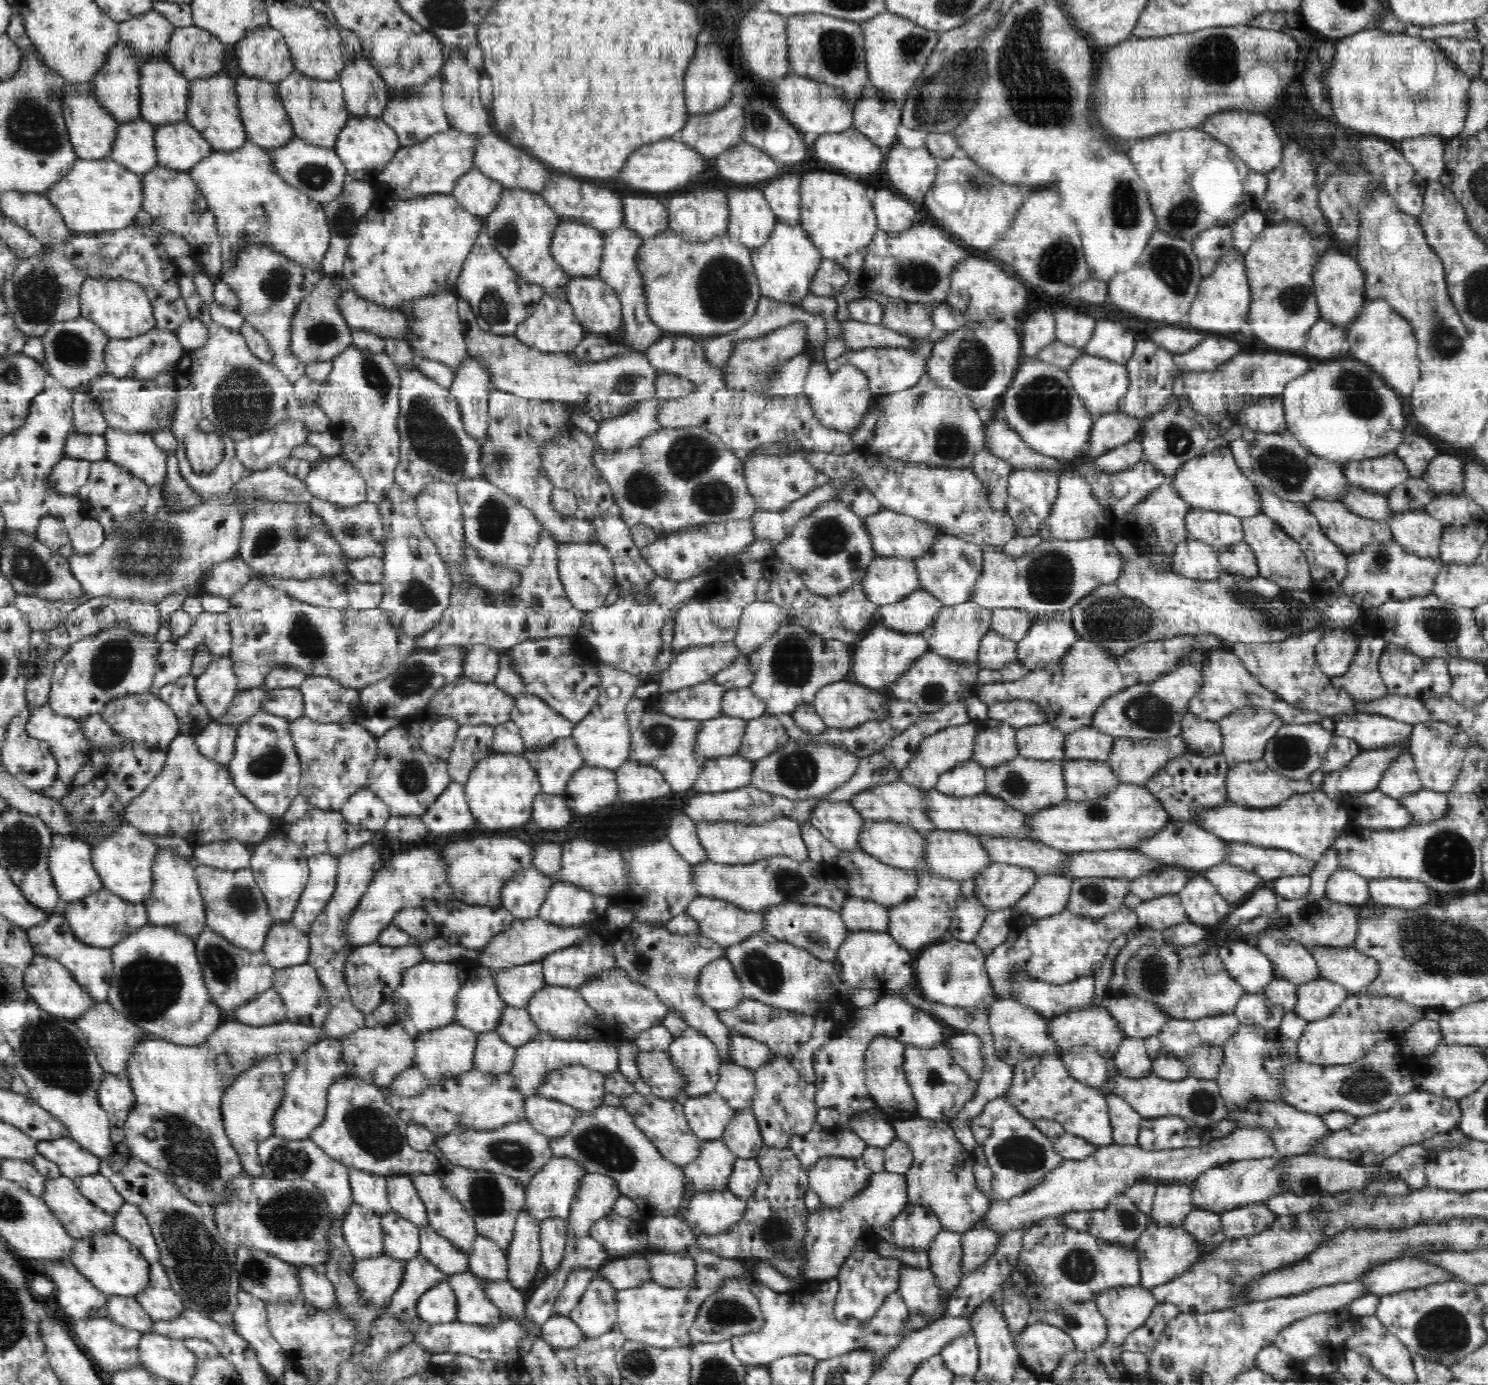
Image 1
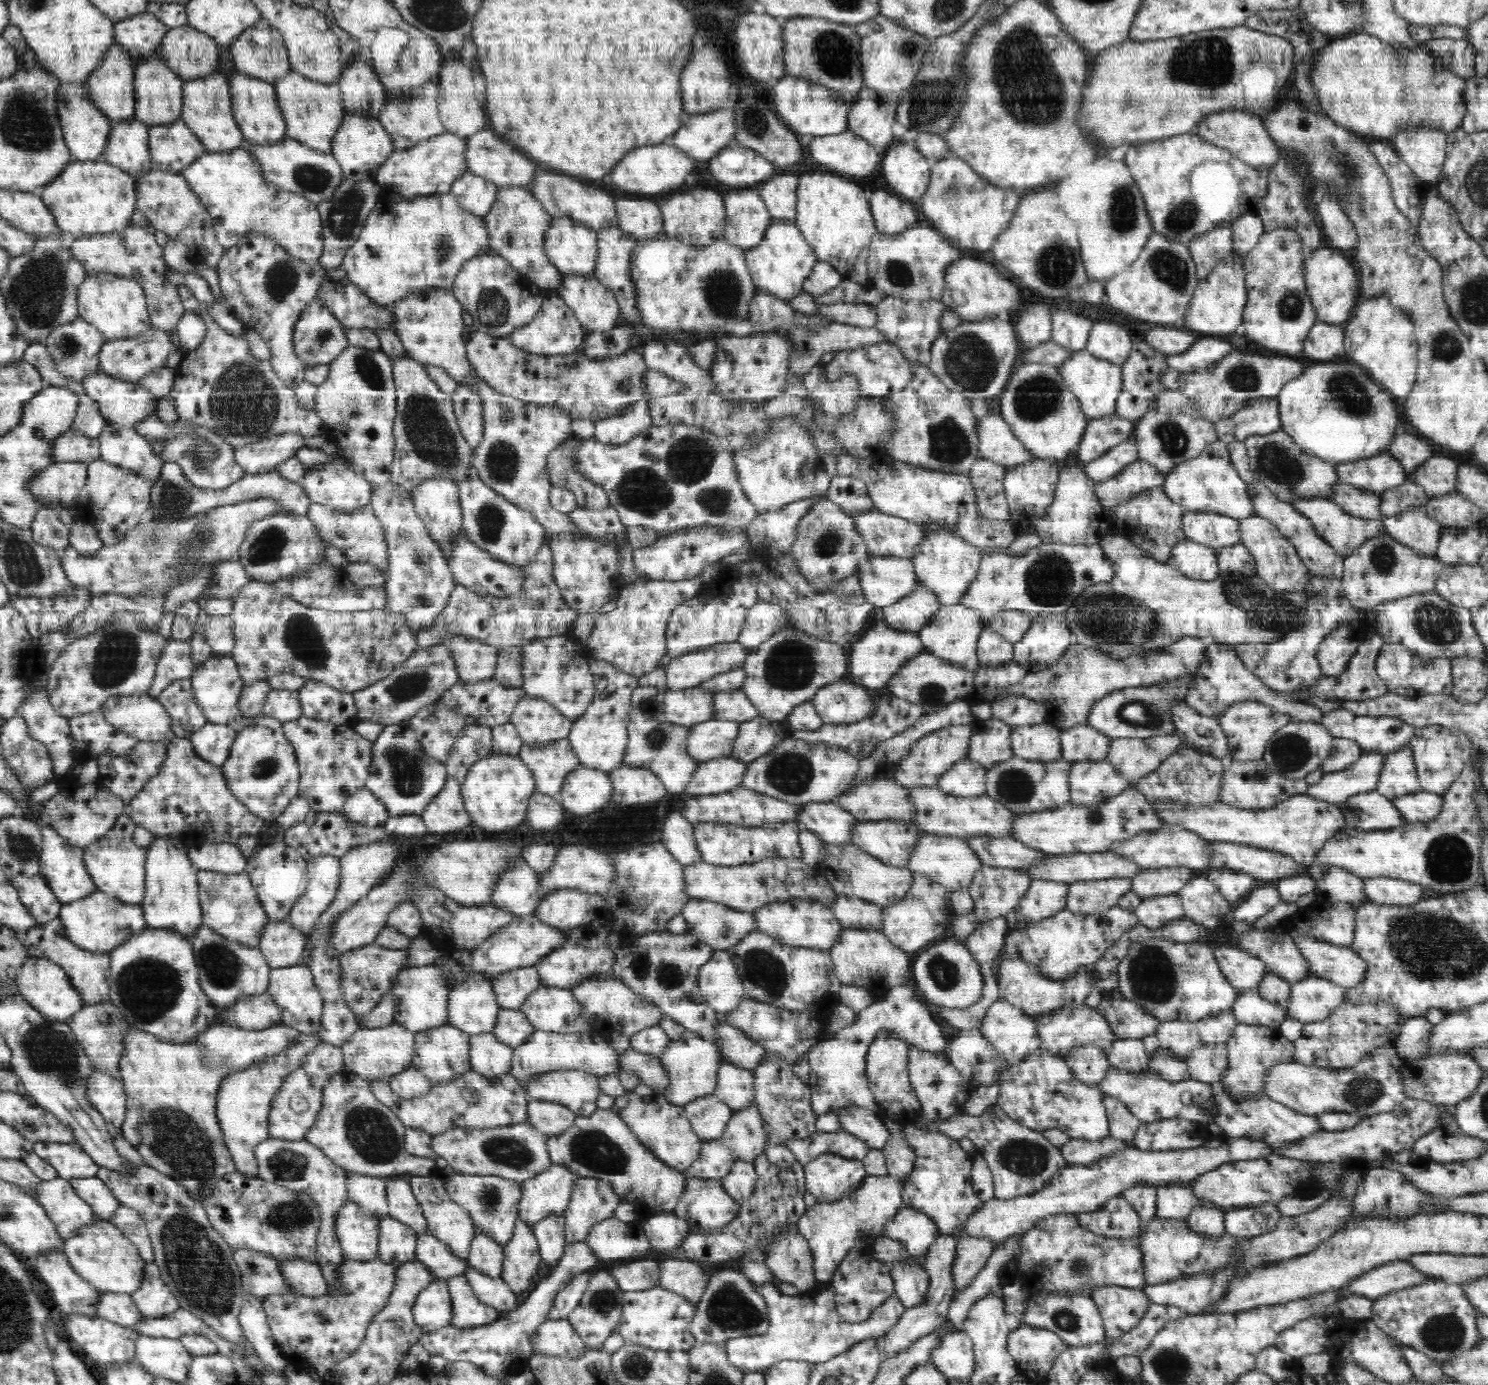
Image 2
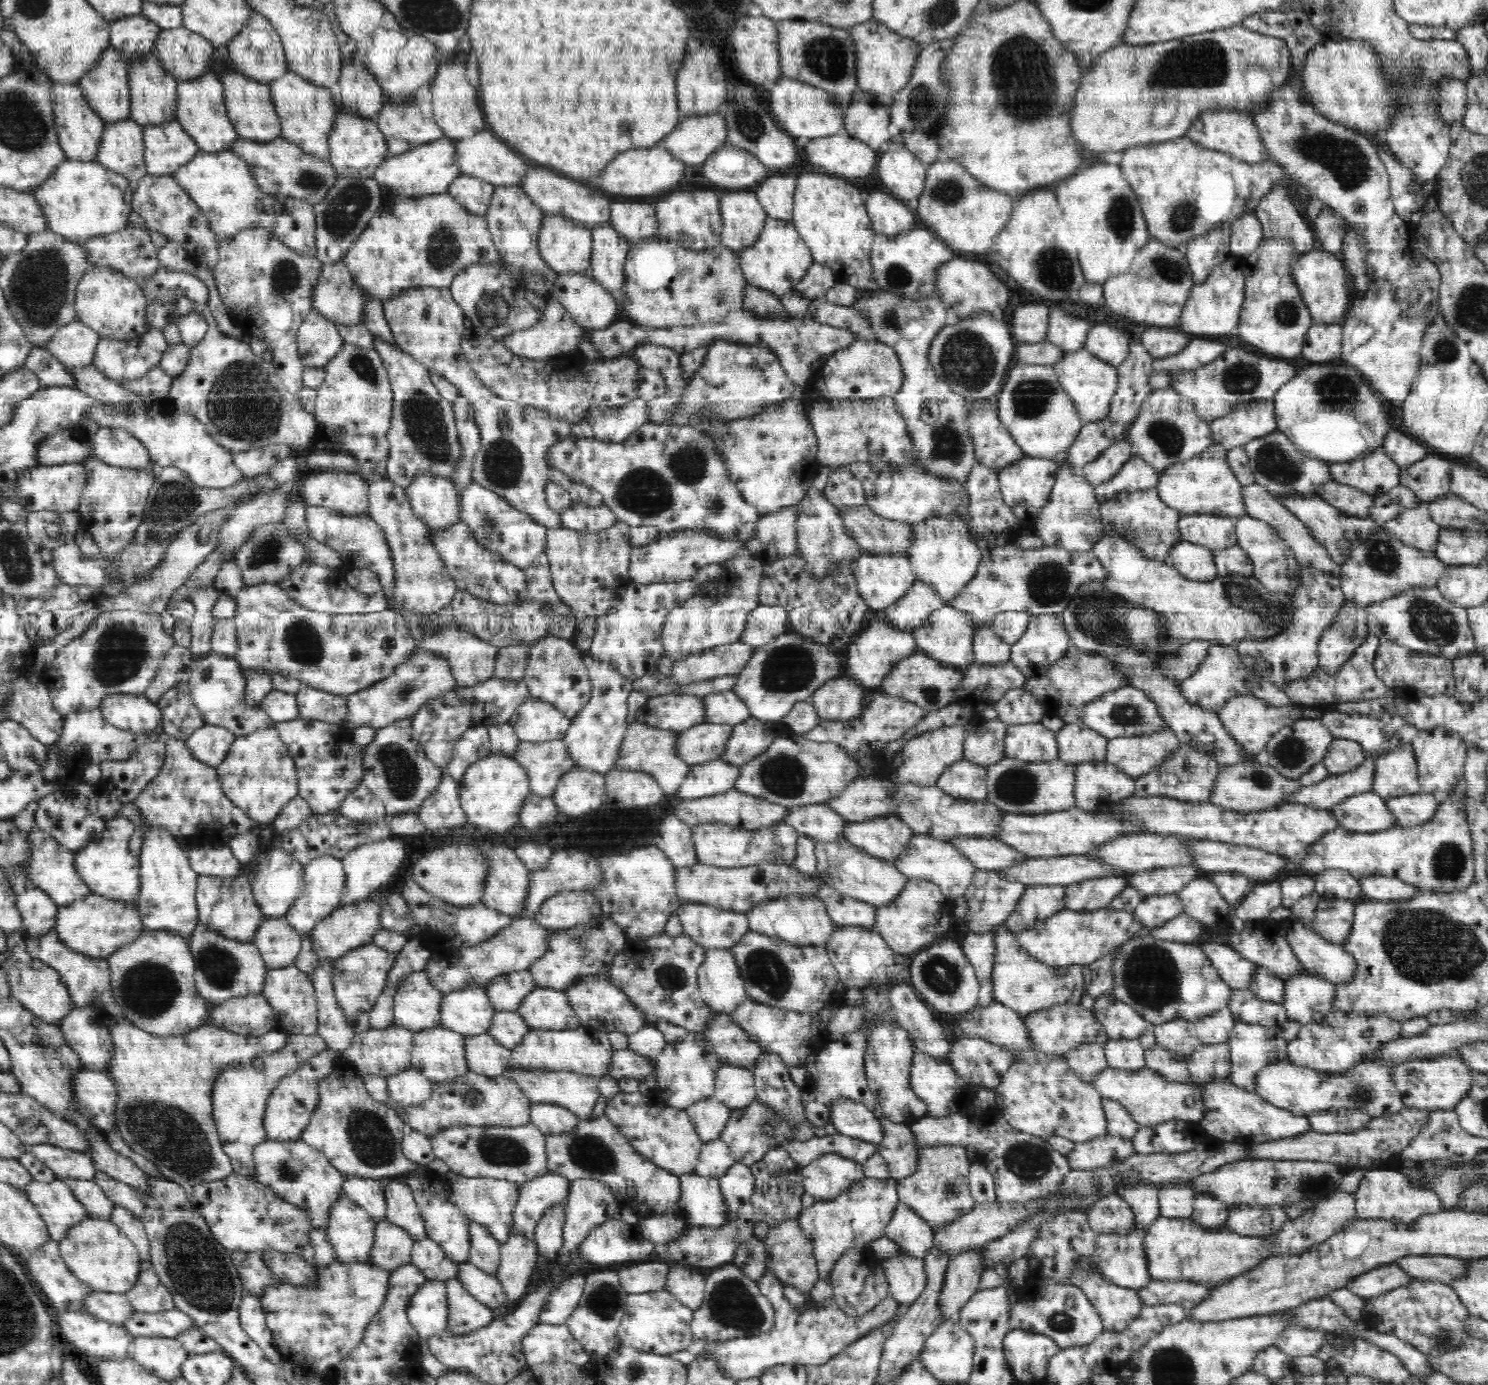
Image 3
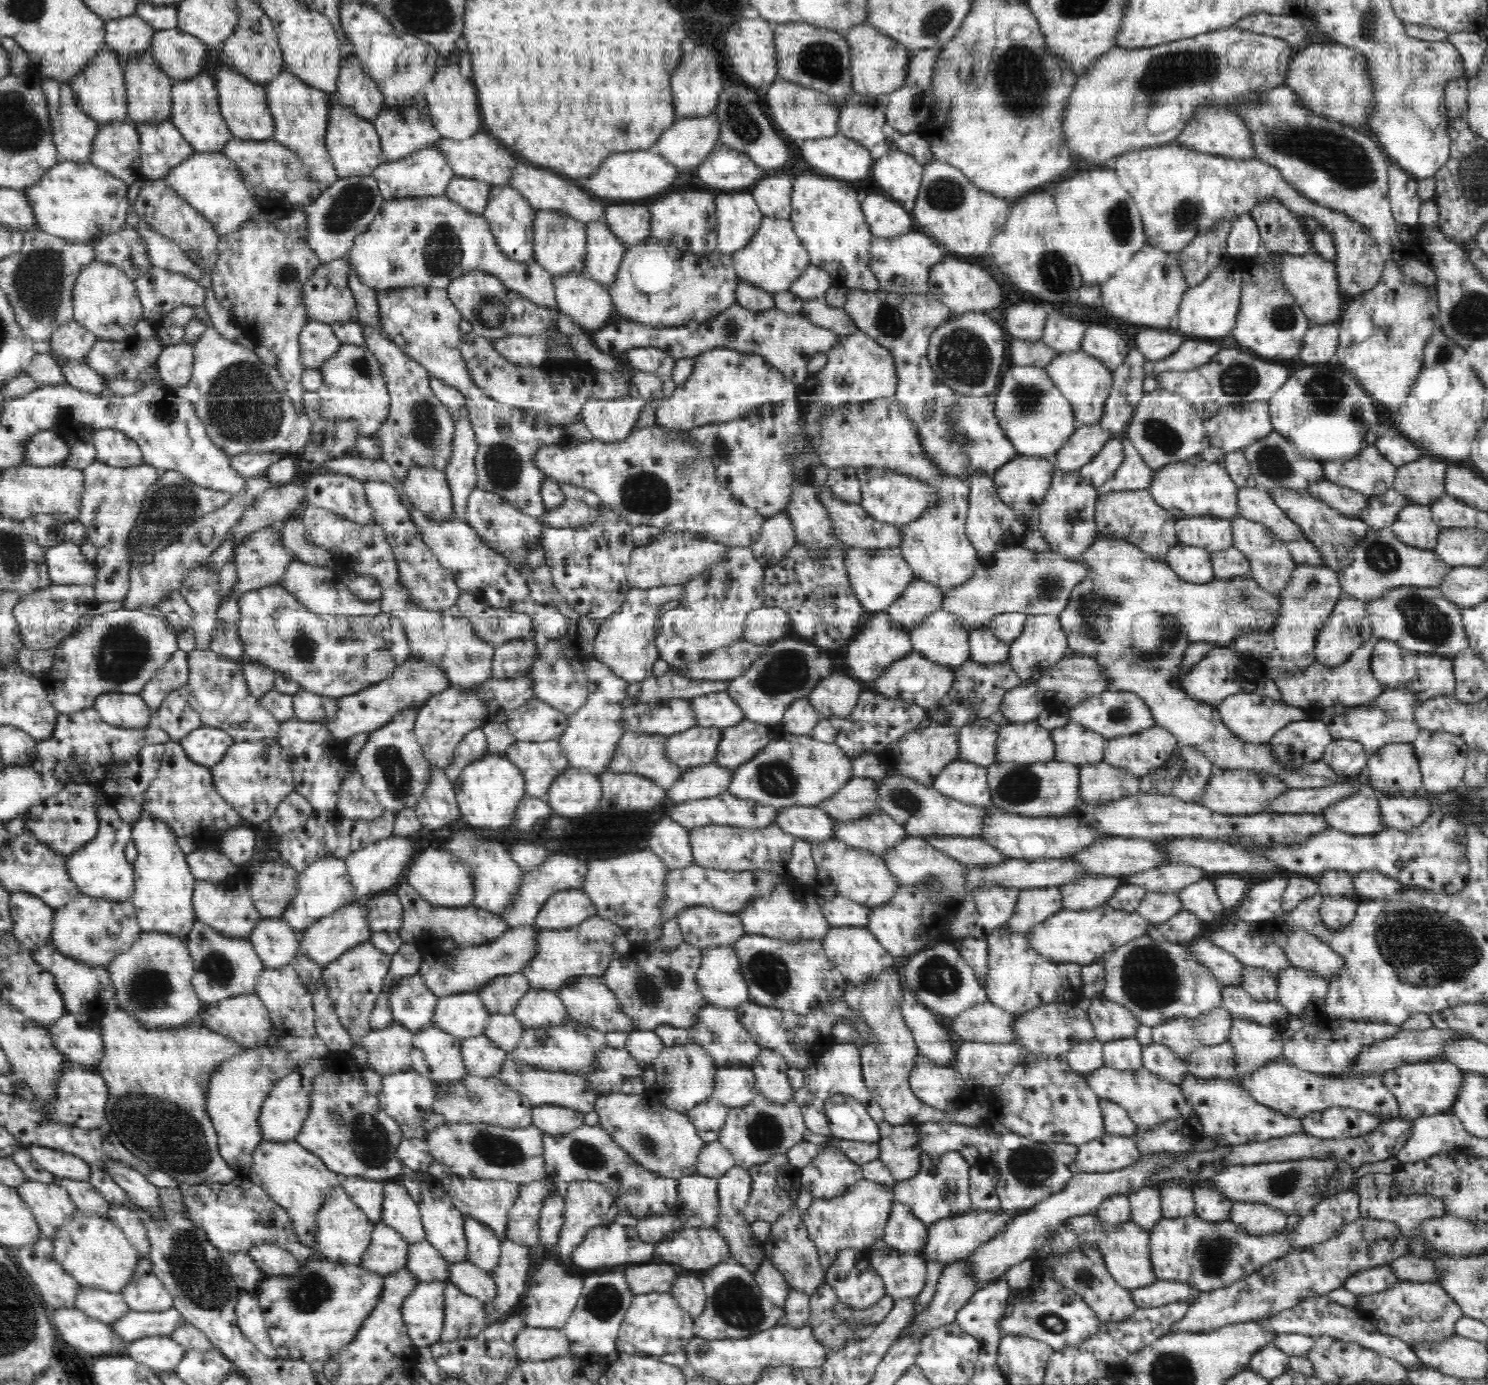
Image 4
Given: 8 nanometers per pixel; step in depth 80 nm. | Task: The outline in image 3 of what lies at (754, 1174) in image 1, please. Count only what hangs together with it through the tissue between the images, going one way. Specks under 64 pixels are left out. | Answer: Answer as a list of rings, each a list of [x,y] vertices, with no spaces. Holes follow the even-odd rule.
[[[735,1162],[717,1179],[727,1208],[727,1220],[734,1222],[738,1218],[739,1209],[748,1202],[754,1192],[755,1178],[751,1167]]]

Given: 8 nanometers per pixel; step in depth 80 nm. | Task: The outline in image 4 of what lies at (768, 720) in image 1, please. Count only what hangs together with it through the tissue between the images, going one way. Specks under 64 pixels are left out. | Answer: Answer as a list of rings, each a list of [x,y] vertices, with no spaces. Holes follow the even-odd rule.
[[[742,719],[738,724],[726,727],[713,762],[726,769],[736,769],[749,762],[763,748],[784,734],[781,723],[760,724]]]

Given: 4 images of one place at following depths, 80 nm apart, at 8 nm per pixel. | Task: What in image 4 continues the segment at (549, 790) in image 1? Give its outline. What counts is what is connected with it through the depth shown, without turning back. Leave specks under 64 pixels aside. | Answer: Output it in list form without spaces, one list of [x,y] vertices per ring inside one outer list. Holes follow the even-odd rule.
[[[516,740],[504,755],[522,771],[526,795],[537,798],[545,798],[552,782],[570,766],[558,740]]]

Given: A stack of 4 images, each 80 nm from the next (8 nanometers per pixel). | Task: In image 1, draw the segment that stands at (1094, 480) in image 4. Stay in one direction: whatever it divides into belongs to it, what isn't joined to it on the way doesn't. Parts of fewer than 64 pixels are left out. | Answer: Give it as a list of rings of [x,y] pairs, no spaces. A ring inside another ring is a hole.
[[[1134,439],[1097,456],[1093,465],[1097,472],[1114,473],[1126,470],[1142,460],[1144,458],[1141,442],[1138,439]]]

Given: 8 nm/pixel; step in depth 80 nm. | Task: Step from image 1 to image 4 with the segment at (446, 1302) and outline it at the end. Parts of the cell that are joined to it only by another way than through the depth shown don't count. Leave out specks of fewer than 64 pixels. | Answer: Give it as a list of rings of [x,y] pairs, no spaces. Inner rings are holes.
[[[445,1281],[419,1283],[402,1306],[407,1336],[415,1348],[430,1347],[439,1342],[444,1328]]]

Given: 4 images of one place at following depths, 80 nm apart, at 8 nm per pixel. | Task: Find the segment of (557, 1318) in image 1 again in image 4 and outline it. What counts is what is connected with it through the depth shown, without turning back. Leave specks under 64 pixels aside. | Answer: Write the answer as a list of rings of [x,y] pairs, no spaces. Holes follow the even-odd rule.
[[[526,1327],[518,1332],[513,1342],[515,1353],[522,1361],[548,1360],[550,1357],[568,1355],[582,1364],[587,1361],[573,1356],[563,1329]]]

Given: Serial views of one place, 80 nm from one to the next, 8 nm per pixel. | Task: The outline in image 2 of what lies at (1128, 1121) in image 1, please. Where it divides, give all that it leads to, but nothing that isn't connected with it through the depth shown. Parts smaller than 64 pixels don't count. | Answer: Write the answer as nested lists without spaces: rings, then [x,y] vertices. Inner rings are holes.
[[[1105,1096],[1103,1103],[1109,1118],[1110,1136],[1124,1141],[1129,1147],[1134,1146],[1134,1137],[1142,1124],[1141,1120],[1129,1111],[1128,1106],[1113,1096]]]

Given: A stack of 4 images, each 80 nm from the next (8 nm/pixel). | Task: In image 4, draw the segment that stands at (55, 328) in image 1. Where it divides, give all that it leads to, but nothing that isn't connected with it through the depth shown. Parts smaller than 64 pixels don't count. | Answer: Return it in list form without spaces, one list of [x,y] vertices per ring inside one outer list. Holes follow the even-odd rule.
[[[75,321],[68,322],[52,333],[48,342],[51,351],[63,360],[85,362],[88,352],[99,338]]]

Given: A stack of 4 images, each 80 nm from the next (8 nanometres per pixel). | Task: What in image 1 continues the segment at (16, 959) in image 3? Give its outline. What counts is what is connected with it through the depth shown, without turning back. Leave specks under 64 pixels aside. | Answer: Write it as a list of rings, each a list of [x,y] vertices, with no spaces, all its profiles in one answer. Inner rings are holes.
[[[35,954],[32,962],[26,967],[22,990],[27,992],[42,1010],[70,1020],[76,1020],[96,1003],[63,964],[42,955]]]

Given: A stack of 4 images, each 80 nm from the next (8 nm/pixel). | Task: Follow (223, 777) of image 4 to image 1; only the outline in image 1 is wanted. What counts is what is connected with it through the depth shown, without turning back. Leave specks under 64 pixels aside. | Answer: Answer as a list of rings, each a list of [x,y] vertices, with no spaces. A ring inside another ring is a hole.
[[[263,709],[254,713],[248,720],[237,725],[235,751],[226,766],[234,787],[258,811],[270,817],[280,817],[289,810],[294,798],[300,795],[301,761],[297,755],[290,731],[289,722],[284,716]]]

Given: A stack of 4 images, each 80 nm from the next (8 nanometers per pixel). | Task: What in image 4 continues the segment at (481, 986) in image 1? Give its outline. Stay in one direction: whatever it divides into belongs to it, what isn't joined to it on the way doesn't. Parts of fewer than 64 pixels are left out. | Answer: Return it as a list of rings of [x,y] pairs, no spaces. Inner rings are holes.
[[[466,991],[439,997],[431,1022],[448,1034],[466,1039],[482,1035],[490,1015],[479,993]]]

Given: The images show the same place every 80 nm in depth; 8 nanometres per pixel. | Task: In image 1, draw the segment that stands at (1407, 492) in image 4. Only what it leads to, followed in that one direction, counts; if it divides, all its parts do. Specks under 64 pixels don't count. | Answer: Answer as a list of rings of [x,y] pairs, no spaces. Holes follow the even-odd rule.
[[[1450,454],[1435,456],[1428,468],[1422,473],[1421,479],[1439,495],[1460,495],[1464,490],[1464,462]]]

